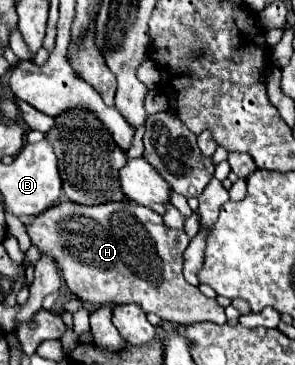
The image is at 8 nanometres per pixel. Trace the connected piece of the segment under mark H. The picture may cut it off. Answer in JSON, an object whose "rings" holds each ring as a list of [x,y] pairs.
{"rings":[[[65,200],[41,212],[35,218],[35,222],[27,226],[27,234],[31,236],[31,242],[41,250],[41,254],[53,256],[69,290],[85,302],[137,304],[145,314],[153,312],[161,320],[181,326],[195,322],[215,322],[215,324],[227,322],[225,310],[215,300],[203,296],[199,288],[191,286],[181,274],[183,252],[189,244],[187,234],[165,228],[163,218],[145,206],[137,206],[135,202],[129,200],[105,202],[97,206],[81,206]]]}

